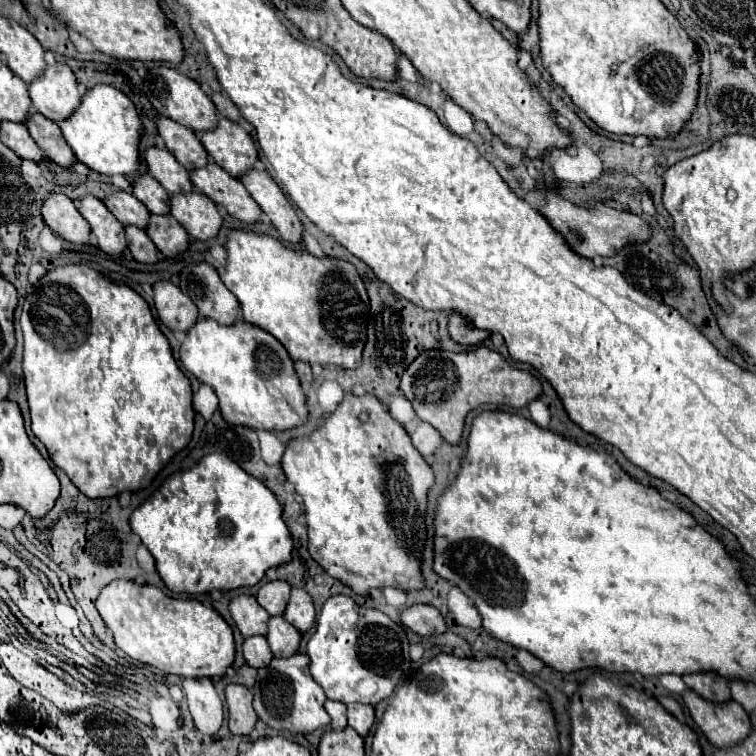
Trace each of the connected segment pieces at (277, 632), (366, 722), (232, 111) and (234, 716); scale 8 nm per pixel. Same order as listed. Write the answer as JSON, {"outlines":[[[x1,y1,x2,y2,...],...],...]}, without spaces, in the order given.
{"outlines":[[[273,616,269,620,269,630,267,630,265,638,269,642,273,656,287,658,299,650,301,632,297,628,293,628,283,616]],[[349,704,347,706,347,718,349,718,349,726,355,728,361,736,365,736,369,732,369,728,373,726,375,720,375,710,369,704]],[[213,92,211,94,211,100,213,100,213,104,217,106,217,112,221,114,221,116,225,116,225,118,229,118,229,120,237,120,241,114,239,114,239,110,237,110,237,106,223,94,223,92]],[[227,684,225,700,227,700,227,708,229,708,229,730,239,736,251,734,251,730,257,722,257,714,251,706,253,694,241,684]]]}

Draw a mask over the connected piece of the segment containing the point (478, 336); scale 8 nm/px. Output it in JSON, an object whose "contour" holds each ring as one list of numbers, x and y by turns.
{"contour":[[455,312,451,314,451,322,449,322,449,334,451,338,455,338,461,344,479,344,483,340,487,340,491,334,487,330,479,330,471,324,471,320,467,320,463,314]]}

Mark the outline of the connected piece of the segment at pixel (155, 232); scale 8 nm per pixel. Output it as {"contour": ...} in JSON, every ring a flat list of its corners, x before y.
{"contour":[[151,214,149,226,145,232,153,240,153,244,169,258,187,250,189,246,189,236,185,228,171,214,165,214,165,216]]}

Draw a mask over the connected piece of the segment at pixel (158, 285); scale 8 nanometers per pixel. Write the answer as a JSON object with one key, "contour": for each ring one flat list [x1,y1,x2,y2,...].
{"contour":[[159,280,153,284,153,302,159,320,171,330,187,332,199,318,197,306,171,280]]}

